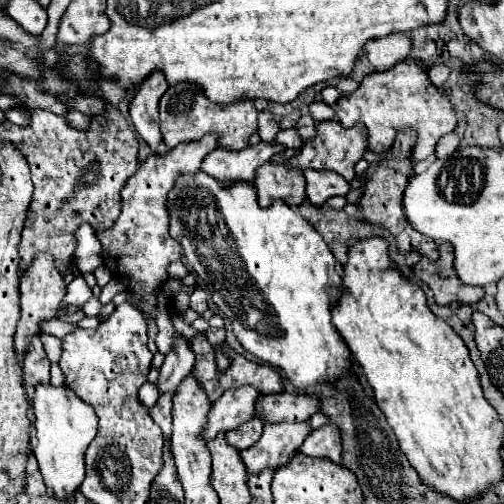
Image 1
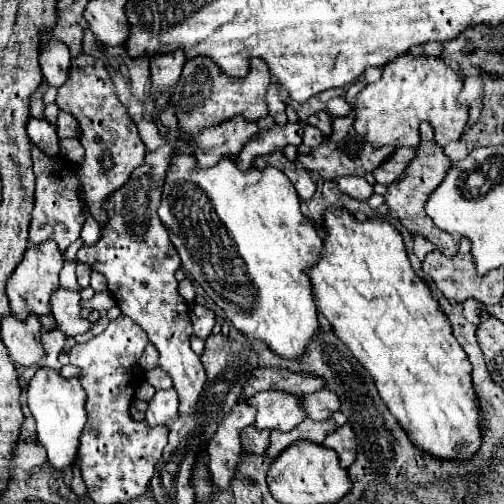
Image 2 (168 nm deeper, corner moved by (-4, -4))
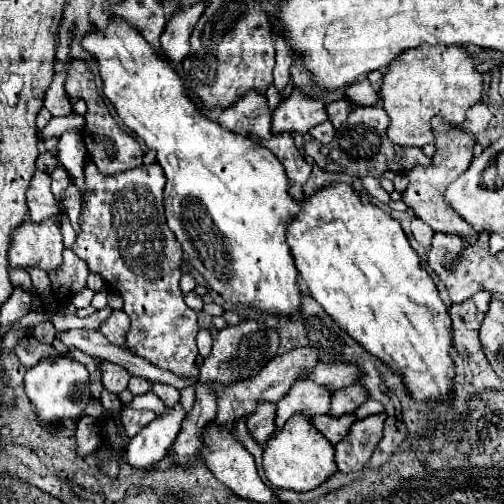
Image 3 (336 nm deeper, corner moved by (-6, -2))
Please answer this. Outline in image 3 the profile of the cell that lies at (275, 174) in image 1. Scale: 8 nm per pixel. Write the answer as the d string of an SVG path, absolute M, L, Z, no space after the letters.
M280 133L280 137L272 137L264 143L276 157L278 161L284 165L284 171L288 175L290 181L296 181L300 185L304 185L310 177L310 163L304 159L304 155L300 153L300 149L294 145L294 139L290 133Z

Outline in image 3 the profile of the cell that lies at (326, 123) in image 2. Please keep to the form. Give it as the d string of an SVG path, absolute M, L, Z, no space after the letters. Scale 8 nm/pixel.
M342 97L342 99L338 99L338 101L334 101L334 103L328 105L328 117L330 117L330 121L332 121L332 125L336 129L346 121L350 109L352 109L352 103L348 103L346 97Z

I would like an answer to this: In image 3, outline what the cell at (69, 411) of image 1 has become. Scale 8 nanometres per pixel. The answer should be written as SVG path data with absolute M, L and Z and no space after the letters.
M62 355L52 357L52 359L42 359L34 367L30 367L24 377L26 395L32 401L32 405L36 405L38 419L42 423L50 423L50 425L56 425L58 419L78 421L84 415L84 407L90 401L88 385L90 385L88 369L82 363L78 363L70 357L62 357Z

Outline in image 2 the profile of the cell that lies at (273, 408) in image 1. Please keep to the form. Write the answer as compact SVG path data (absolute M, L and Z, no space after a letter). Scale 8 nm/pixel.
M322 389L322 391L316 391L316 393L304 395L302 401L304 401L302 403L302 409L304 409L306 417L310 417L314 421L328 419L340 407L338 395L334 395L334 391L328 391L328 389Z

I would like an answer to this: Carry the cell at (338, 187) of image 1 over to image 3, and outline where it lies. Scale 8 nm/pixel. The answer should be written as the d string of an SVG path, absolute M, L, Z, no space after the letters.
M364 177L364 179L362 179L362 185L364 185L364 189L366 189L372 197L376 197L378 201L390 203L390 195L382 189L382 185L380 185L380 181L378 181L376 177Z

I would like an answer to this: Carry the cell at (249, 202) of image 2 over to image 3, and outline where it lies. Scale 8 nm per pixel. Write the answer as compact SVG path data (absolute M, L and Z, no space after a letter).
M108 15L106 27L94 27L82 37L82 49L98 61L102 91L116 109L118 117L132 129L148 147L156 151L156 163L164 169L166 189L164 207L168 227L210 289L218 291L226 301L244 303L262 311L280 315L296 315L300 305L298 271L286 243L286 225L298 211L296 201L288 195L288 177L282 163L270 149L254 139L240 137L216 121L200 113L200 107L186 95L184 83L178 73L144 41L142 33L122 17Z

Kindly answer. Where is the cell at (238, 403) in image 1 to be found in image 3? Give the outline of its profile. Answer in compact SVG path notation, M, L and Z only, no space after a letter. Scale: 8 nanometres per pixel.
M312 379L298 381L288 391L288 395L278 401L276 427L280 429L294 413L304 413L308 417L314 417L316 413L328 413L330 399L332 399L332 393L328 391L328 387L316 385Z

